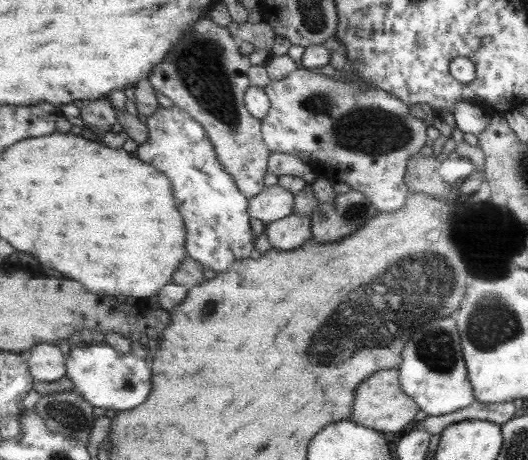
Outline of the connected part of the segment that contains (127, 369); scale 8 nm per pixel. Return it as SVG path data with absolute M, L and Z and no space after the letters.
M90 342L85 346L71 347L67 355L67 377L75 384L75 390L94 407L128 411L142 405L152 391L152 367L138 355L116 351L106 342Z

